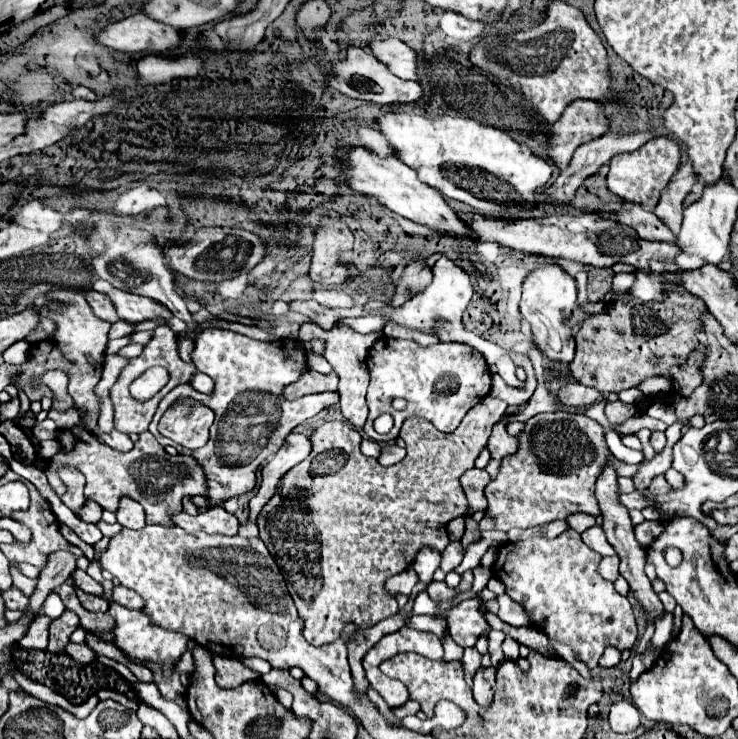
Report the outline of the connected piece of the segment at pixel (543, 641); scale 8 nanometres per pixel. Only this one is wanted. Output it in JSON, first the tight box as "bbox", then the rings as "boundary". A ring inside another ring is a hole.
{"bbox":[482,608,560,658],"boundary":[[[482,608],[482,613],[492,629],[500,630],[504,632],[504,634],[512,636],[514,640],[518,640],[520,644],[528,646],[530,650],[534,650],[534,652],[538,652],[538,654],[542,654],[542,656],[560,658],[560,656],[554,652],[552,644],[548,642],[546,634],[544,634],[540,628],[534,628],[534,626],[528,626],[528,628],[514,628],[514,626],[502,622],[496,614],[488,612],[486,608]]]}

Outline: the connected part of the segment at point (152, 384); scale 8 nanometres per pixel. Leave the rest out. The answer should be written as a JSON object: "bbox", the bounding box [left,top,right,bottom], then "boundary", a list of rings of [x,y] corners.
{"bbox":[130,368,168,400],"boundary":[[[150,368],[146,370],[140,378],[136,378],[130,386],[130,392],[140,398],[140,400],[146,400],[150,398],[152,394],[156,394],[164,384],[168,382],[168,372],[164,368]]]}

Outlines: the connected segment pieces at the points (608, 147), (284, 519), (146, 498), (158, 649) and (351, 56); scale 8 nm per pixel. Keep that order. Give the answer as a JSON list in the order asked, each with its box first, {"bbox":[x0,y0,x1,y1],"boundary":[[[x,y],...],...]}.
[{"bbox":[544,134,654,202],"boundary":[[[606,134],[602,138],[596,138],[594,142],[582,144],[576,148],[570,164],[562,170],[562,174],[556,178],[556,182],[544,188],[544,196],[551,201],[566,202],[574,196],[580,184],[588,176],[594,176],[602,164],[606,164],[614,154],[628,152],[632,148],[640,148],[644,142],[654,138],[654,134]]]},{"bbox":[258,396,508,646],"boundary":[[[486,396],[480,404],[476,404],[466,416],[464,420],[460,422],[460,426],[452,432],[452,434],[444,434],[440,430],[436,430],[428,420],[420,418],[420,416],[410,417],[405,420],[399,433],[399,437],[402,438],[406,444],[406,458],[394,466],[380,466],[376,462],[376,458],[366,458],[362,456],[360,452],[360,434],[358,430],[354,430],[348,422],[344,420],[336,420],[336,422],[324,422],[320,428],[316,428],[310,436],[310,442],[312,442],[312,452],[310,456],[300,462],[298,466],[294,466],[278,484],[278,490],[276,494],[270,498],[270,504],[264,506],[264,510],[260,512],[260,518],[258,518],[258,528],[260,528],[260,538],[262,542],[268,546],[268,550],[272,552],[276,564],[280,566],[282,570],[282,576],[286,580],[286,586],[288,586],[288,592],[298,608],[298,614],[300,618],[304,620],[304,638],[312,644],[312,646],[324,646],[324,644],[330,644],[332,640],[336,640],[340,636],[340,630],[346,622],[354,622],[354,624],[362,624],[362,628],[370,628],[374,626],[376,622],[392,616],[392,614],[398,614],[398,604],[392,596],[388,596],[388,592],[384,590],[384,582],[394,576],[394,574],[400,574],[404,570],[408,570],[416,558],[416,552],[422,548],[422,546],[432,546],[436,550],[444,550],[448,546],[448,536],[446,536],[446,524],[458,516],[464,516],[466,514],[466,496],[462,492],[462,486],[460,486],[460,476],[468,470],[468,468],[474,468],[474,460],[478,458],[478,454],[482,452],[482,448],[486,446],[488,438],[490,438],[490,432],[492,432],[492,426],[504,416],[508,404],[500,398],[494,398],[494,396]]]},{"bbox":[56,432,208,526],"boundary":[[[150,432],[140,434],[136,446],[126,454],[116,452],[110,446],[98,444],[94,436],[88,436],[88,442],[78,440],[72,452],[62,448],[56,454],[56,462],[74,464],[86,476],[86,498],[98,502],[104,510],[116,512],[122,496],[140,502],[146,512],[146,524],[174,526],[172,512],[182,510],[182,498],[204,494],[208,490],[200,464],[196,464],[192,456],[166,454],[166,450],[156,442],[156,438]]]},{"bbox":[108,604,188,676],"boundary":[[[110,604],[108,610],[110,616],[116,618],[116,646],[130,658],[134,660],[146,660],[146,662],[158,662],[164,666],[164,674],[170,676],[172,674],[172,666],[176,664],[176,660],[188,650],[188,636],[180,636],[180,632],[168,632],[164,628],[156,628],[156,624],[152,624],[148,620],[148,616],[144,616],[144,612],[138,610],[128,610],[120,604]]]},{"bbox":[330,46,422,106],"boundary":[[[350,46],[346,58],[332,64],[332,70],[334,70],[334,78],[332,78],[330,86],[350,98],[374,102],[380,106],[384,106],[384,104],[414,104],[422,98],[422,86],[418,82],[406,82],[406,80],[394,76],[376,56],[372,56],[370,50]]]}]

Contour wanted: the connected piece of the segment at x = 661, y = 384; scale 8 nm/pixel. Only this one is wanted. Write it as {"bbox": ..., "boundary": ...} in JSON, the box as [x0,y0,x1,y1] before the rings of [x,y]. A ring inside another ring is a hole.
{"bbox":[636,376,674,396],"boundary":[[[658,376],[646,379],[636,388],[638,388],[644,396],[651,396],[656,395],[659,391],[674,390],[674,381],[671,377]]]}

